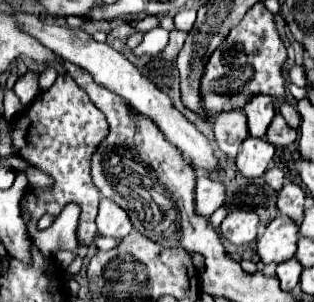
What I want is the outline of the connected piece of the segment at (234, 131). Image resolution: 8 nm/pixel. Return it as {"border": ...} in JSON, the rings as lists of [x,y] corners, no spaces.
{"border":[[[228,111],[226,115],[218,115],[218,119],[214,119],[212,131],[214,143],[228,159],[236,159],[242,141],[250,135],[244,111]]]}

